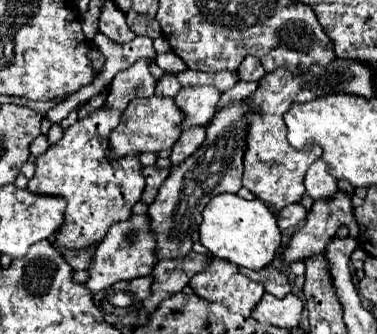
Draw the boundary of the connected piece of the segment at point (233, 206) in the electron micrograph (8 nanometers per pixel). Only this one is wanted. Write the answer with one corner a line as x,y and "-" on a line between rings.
220,193
210,199
210,203
202,211
202,217
200,243
214,257
226,259
242,267
262,269
274,259
280,247
280,229
276,217
268,211
264,203
260,203
260,199
248,201
232,193

